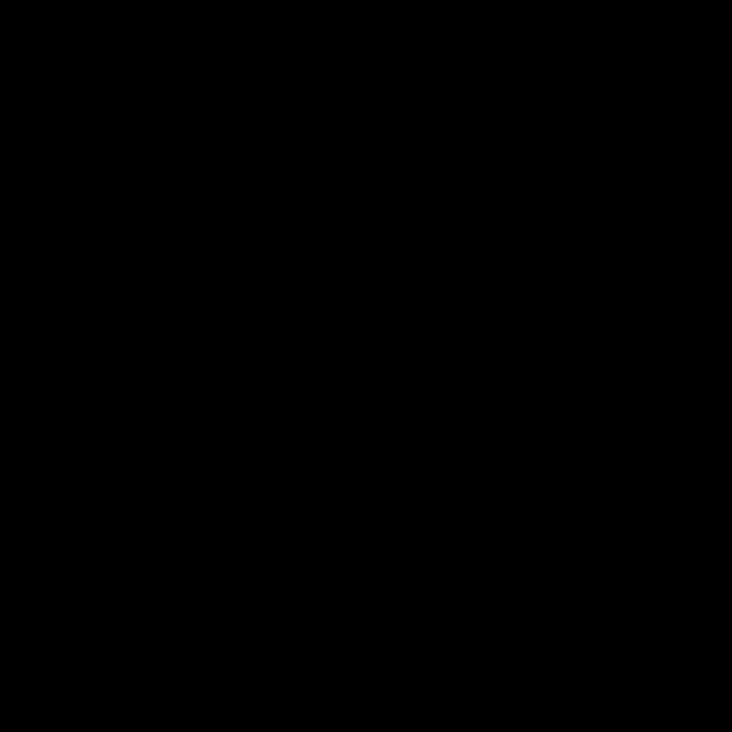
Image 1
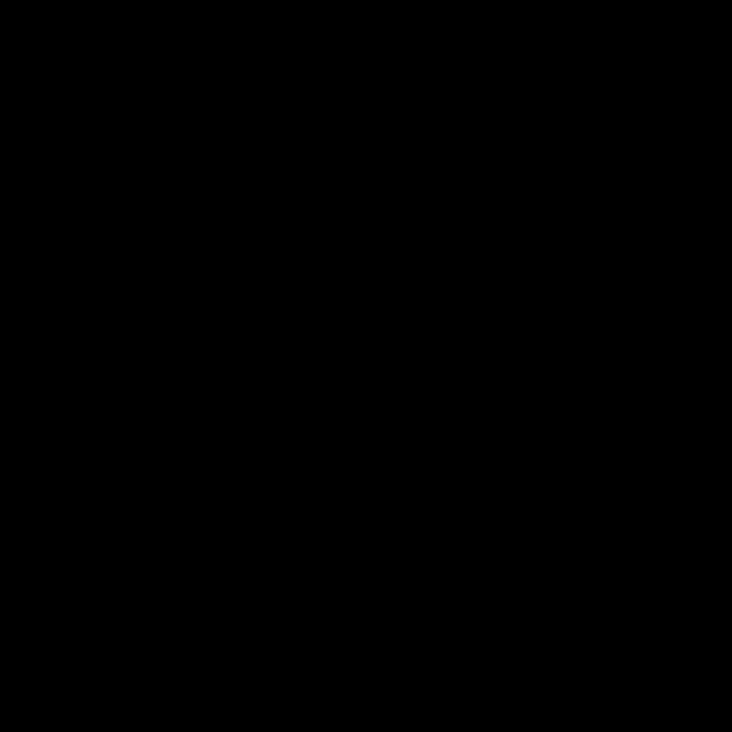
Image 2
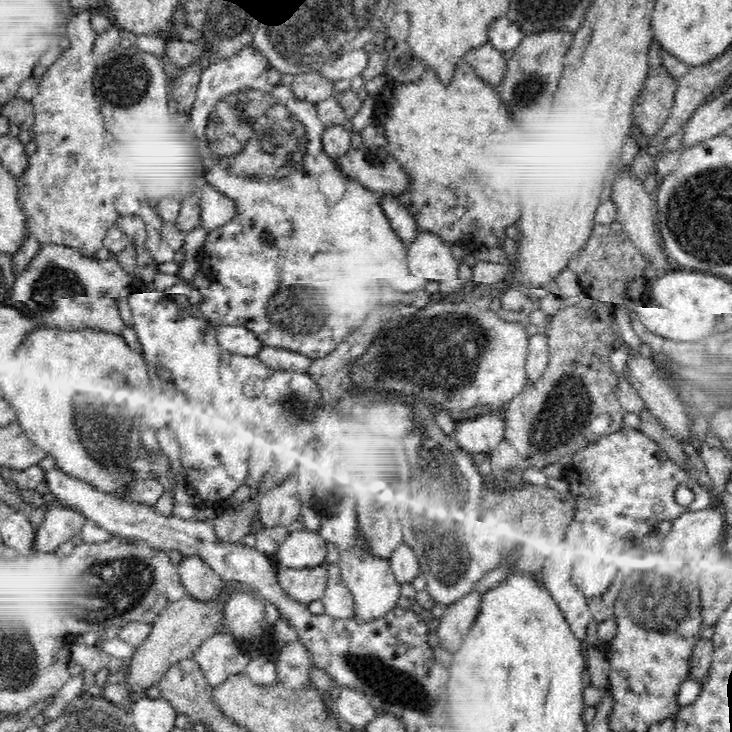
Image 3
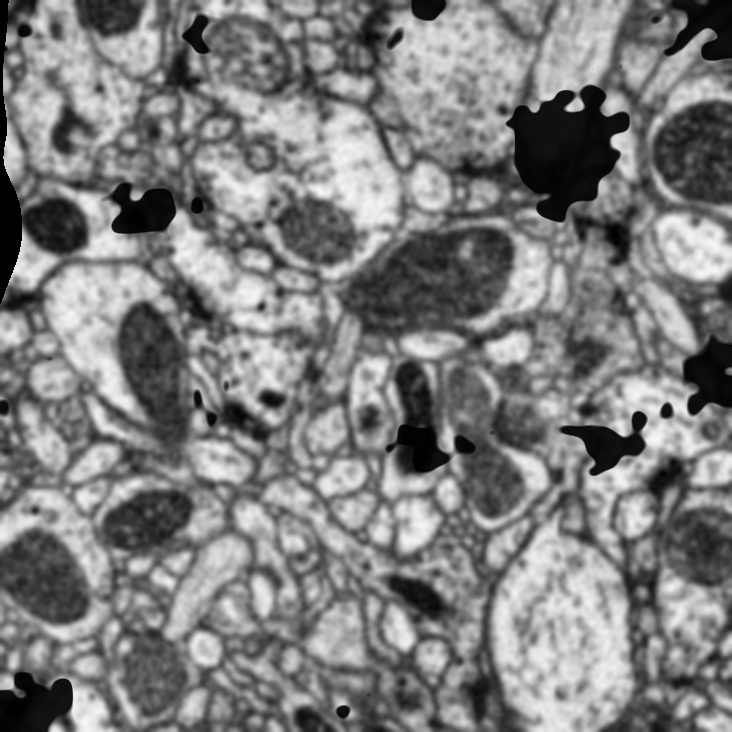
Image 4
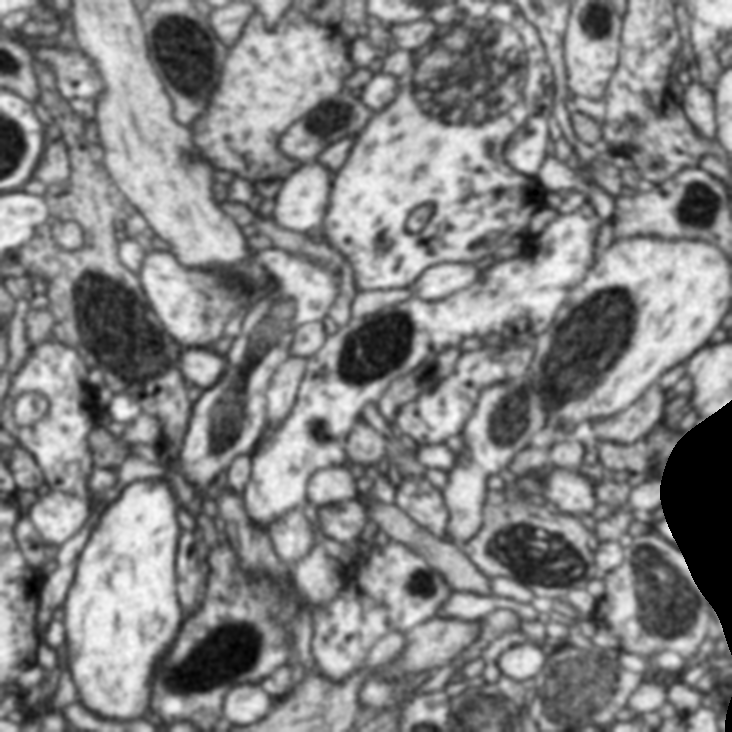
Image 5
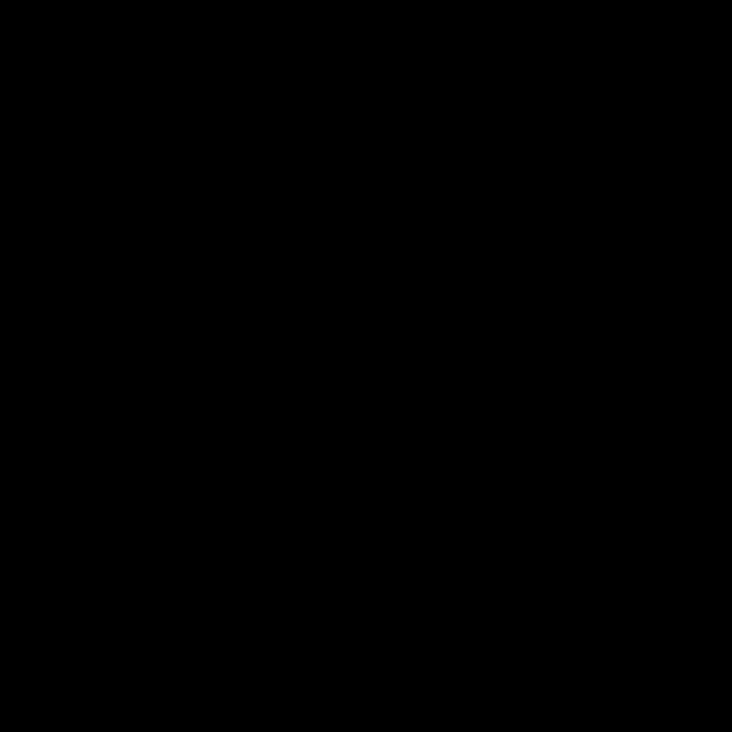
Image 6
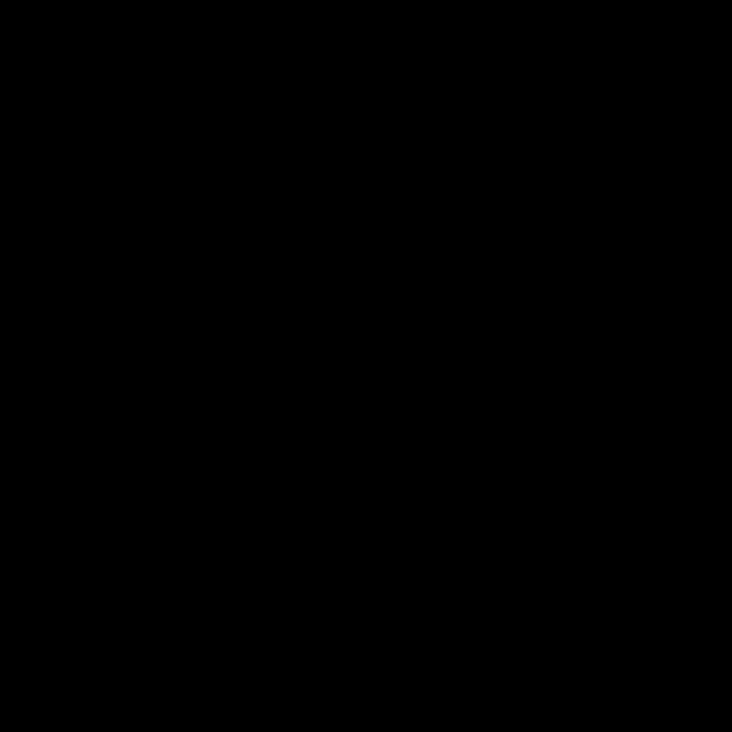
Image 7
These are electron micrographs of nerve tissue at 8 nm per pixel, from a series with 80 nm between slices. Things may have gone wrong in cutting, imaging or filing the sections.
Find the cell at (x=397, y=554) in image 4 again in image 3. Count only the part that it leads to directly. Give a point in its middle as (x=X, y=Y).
(x=289, y=404)

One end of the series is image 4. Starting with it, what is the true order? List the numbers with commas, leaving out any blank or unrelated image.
4, 3, 5

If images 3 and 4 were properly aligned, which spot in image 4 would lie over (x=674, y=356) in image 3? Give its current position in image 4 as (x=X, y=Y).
(x=699, y=295)

